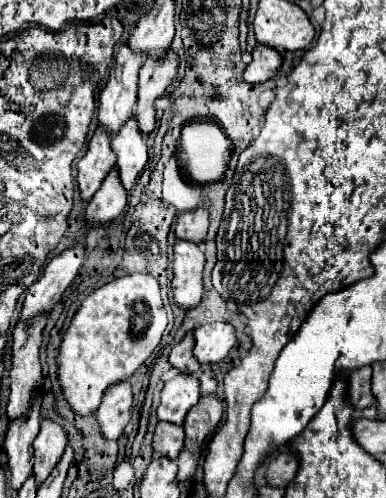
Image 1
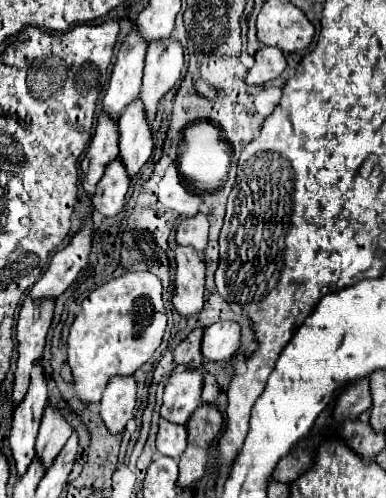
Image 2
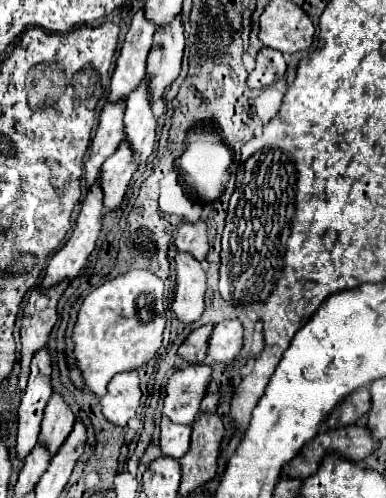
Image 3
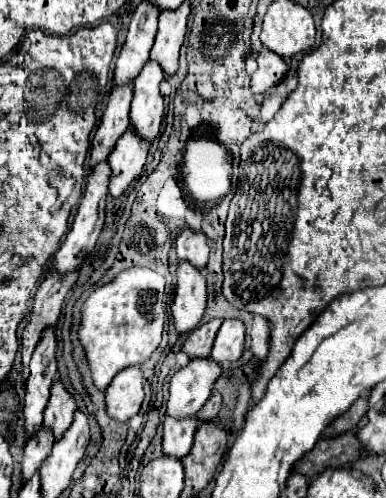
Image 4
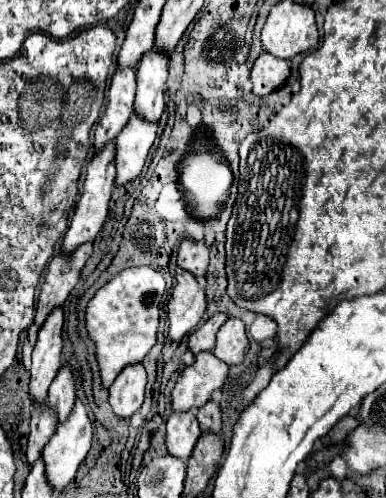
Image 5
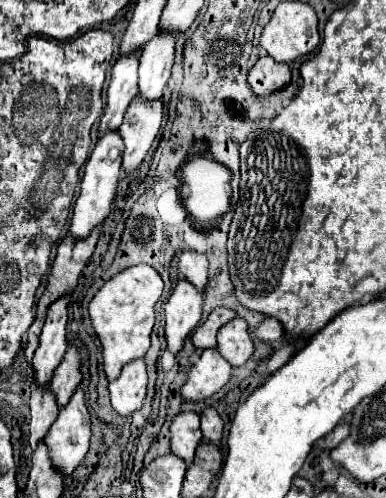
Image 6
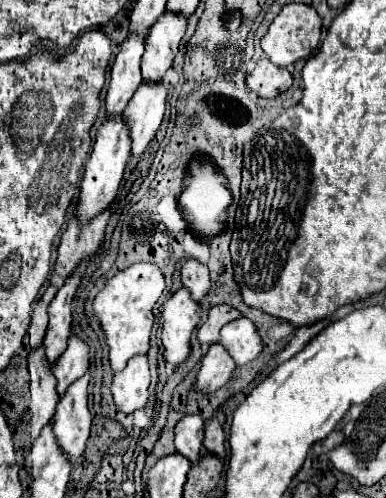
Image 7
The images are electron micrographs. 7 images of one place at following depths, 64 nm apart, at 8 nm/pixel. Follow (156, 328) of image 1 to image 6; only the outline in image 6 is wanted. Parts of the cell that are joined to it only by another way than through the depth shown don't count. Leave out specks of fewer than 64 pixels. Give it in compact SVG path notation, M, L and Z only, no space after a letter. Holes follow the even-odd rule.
M138 264L130 266L116 276L112 276L92 298L88 312L92 328L102 344L102 360L104 360L104 374L108 382L116 380L124 364L142 358L150 348L150 334L154 328L154 304L162 296L164 282L160 274L148 266Z

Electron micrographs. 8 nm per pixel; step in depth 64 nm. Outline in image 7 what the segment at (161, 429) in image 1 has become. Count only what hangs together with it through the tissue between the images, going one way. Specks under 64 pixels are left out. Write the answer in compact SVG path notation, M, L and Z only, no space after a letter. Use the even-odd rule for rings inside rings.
M186 414L178 420L174 428L176 452L196 464L204 444L204 418L196 414Z

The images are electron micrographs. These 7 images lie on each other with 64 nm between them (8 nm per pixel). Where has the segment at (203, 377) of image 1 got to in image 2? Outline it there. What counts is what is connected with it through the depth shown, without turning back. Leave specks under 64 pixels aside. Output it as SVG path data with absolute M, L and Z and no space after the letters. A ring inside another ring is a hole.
M204 372L204 388L202 388L202 402L212 404L218 396L218 382L210 372Z

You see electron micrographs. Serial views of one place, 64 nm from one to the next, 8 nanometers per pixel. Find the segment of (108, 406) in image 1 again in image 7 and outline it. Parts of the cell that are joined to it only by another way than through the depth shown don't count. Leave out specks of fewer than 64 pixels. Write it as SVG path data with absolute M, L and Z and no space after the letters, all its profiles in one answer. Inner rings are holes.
M134 356L132 360L128 360L126 368L118 372L112 380L110 390L116 408L124 414L132 414L138 408L144 408L148 400L148 384L150 384L148 358Z

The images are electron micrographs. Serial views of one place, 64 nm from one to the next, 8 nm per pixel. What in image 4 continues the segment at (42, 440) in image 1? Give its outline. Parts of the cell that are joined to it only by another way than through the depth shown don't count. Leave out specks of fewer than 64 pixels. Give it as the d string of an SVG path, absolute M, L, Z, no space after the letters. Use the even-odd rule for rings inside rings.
M54 382L52 396L44 410L44 426L50 428L50 432L54 434L56 440L60 440L64 436L64 432L70 428L70 424L74 420L74 412L76 412L76 404L74 404L70 392L60 382Z

